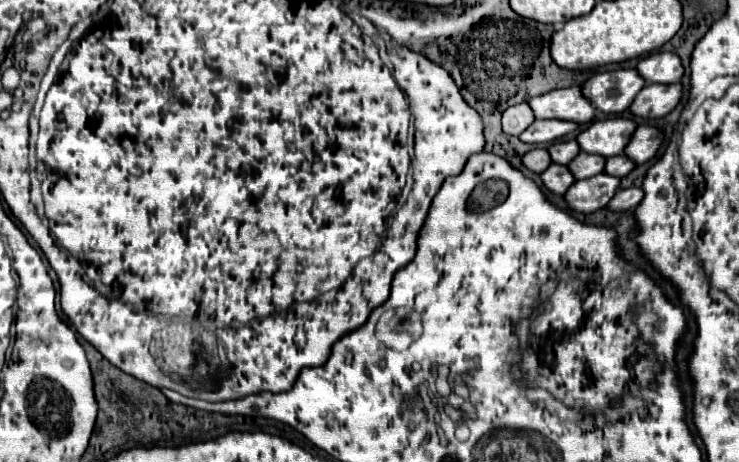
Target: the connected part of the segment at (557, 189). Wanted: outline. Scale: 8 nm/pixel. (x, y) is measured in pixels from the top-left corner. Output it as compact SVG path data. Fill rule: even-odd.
M550 164L542 174L542 184L554 192L554 194L564 194L564 190L568 190L568 186L574 182L572 174L568 174L568 168L566 166L560 166L560 164Z

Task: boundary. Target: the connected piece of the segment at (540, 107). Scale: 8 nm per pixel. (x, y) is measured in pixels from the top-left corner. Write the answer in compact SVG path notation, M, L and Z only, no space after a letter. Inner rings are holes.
M580 86L550 90L548 94L528 100L534 118L560 118L576 124L588 124L594 116L592 104L582 98Z

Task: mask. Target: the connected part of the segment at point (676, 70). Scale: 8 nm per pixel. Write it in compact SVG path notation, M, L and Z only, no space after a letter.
M656 52L646 58L642 58L636 66L636 72L650 84L674 84L682 78L684 68L680 64L680 58L672 52Z

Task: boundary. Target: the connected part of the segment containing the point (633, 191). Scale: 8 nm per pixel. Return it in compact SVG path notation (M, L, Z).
M628 188L628 190L618 190L612 200L608 202L608 210L612 212L622 212L622 210L634 210L640 200L642 200L642 190L640 188Z

